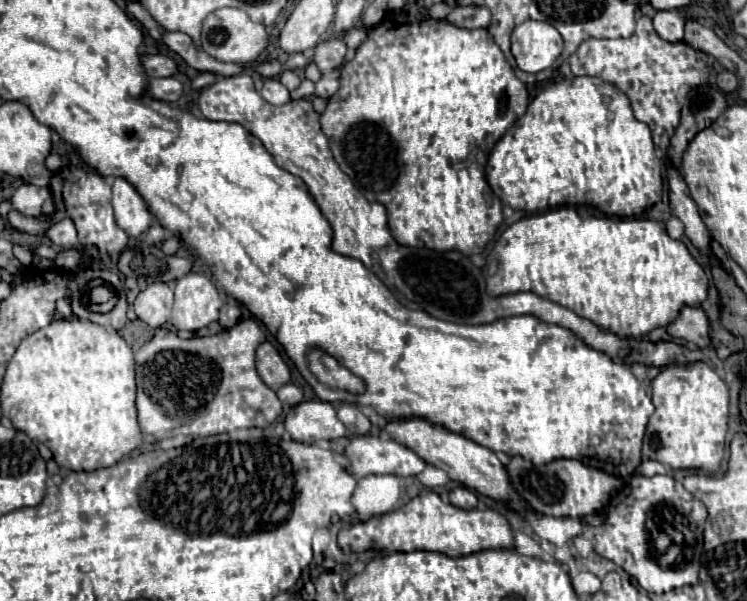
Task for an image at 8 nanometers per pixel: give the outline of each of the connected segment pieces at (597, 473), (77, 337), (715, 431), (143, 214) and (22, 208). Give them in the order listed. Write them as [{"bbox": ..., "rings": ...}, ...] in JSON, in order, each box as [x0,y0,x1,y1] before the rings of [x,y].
[{"bbox":[505,456,621,516],"rings":[[[511,456],[505,466],[509,480],[515,492],[537,512],[549,516],[589,516],[603,508],[603,504],[611,498],[615,490],[619,490],[621,482],[597,468],[583,466],[579,460],[553,460],[543,466],[535,466],[521,456]]]},{"bbox":[1,318,143,472],"rings":[[[59,318],[19,344],[1,384],[1,408],[17,430],[45,444],[59,466],[93,472],[115,466],[123,456],[141,446],[143,432],[137,422],[135,390],[133,350],[117,332],[89,320]]]},{"bbox":[643,362,729,474],"rings":[[[703,362],[675,364],[659,372],[651,382],[655,414],[649,418],[643,438],[643,456],[667,464],[673,470],[703,470],[713,474],[721,468],[729,420],[729,390],[713,368]]]},{"bbox":[113,178,153,236],"rings":[[[115,178],[113,182],[113,210],[117,224],[129,236],[143,234],[153,222],[153,214],[149,212],[145,200],[125,178]]]},{"bbox":[11,184,45,216],"rings":[[[23,184],[15,190],[13,198],[11,198],[11,208],[19,210],[19,214],[23,216],[39,216],[41,214],[41,206],[45,202],[45,194],[41,192],[41,188],[33,186],[33,184]]]}]

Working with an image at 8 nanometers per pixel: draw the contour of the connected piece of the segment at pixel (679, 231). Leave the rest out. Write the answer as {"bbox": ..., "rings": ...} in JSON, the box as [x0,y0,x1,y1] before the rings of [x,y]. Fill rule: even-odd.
{"bbox":[661,217,684,240],"rings":[[[674,217],[674,219],[670,221],[662,222],[661,226],[663,226],[669,236],[671,236],[671,238],[675,240],[680,240],[684,235],[684,225],[680,222],[678,218]]]}

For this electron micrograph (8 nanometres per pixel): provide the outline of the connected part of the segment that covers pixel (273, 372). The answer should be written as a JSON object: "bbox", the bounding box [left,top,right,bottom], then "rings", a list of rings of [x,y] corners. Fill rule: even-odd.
{"bbox":[257,342,289,390],"rings":[[[263,342],[257,348],[257,374],[271,390],[279,390],[289,382],[289,368],[271,342]]]}

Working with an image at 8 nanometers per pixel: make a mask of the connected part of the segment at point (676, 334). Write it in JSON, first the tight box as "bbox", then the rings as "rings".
{"bbox":[667,306,713,348],"rings":[[[685,306],[679,312],[679,318],[667,326],[667,332],[673,338],[683,338],[699,348],[713,348],[713,342],[709,338],[709,318],[701,308]]]}

